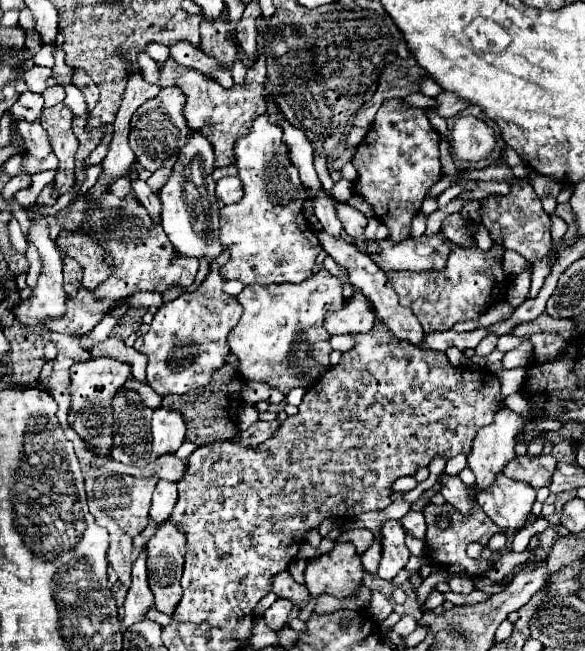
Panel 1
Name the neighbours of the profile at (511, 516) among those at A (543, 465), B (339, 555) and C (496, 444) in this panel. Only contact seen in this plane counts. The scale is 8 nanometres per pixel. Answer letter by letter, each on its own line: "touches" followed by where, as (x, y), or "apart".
A: touches (519, 481)
B: apart
C: touches (491, 486)

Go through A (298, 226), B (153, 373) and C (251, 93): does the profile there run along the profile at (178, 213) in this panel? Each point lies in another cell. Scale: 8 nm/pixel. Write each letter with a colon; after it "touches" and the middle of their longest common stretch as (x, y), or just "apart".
A: touches (220, 230)
B: touches (216, 258)
C: touches (208, 142)

